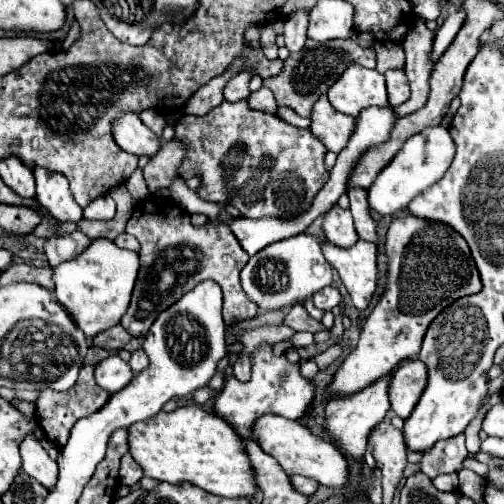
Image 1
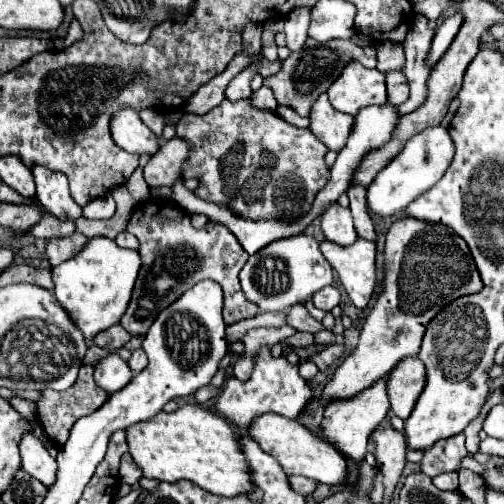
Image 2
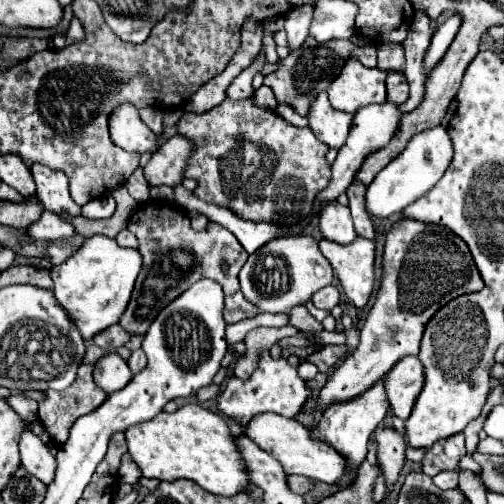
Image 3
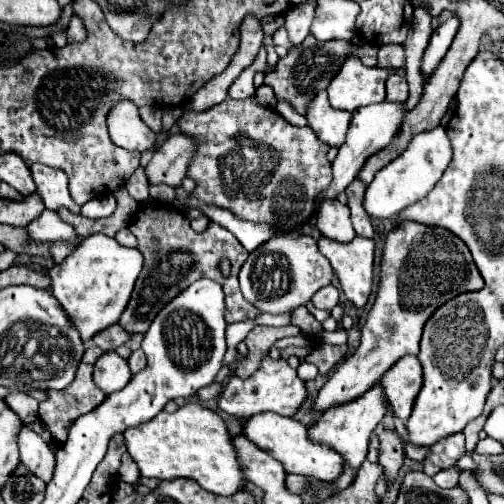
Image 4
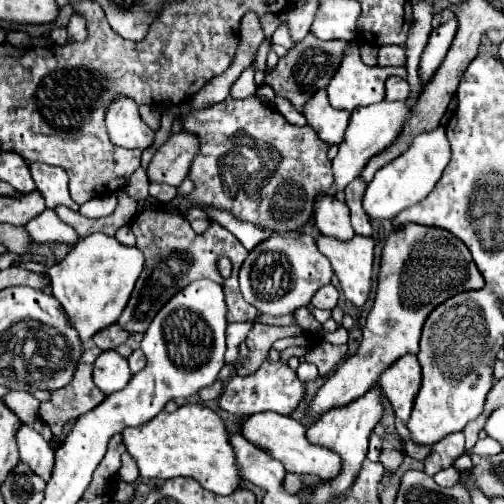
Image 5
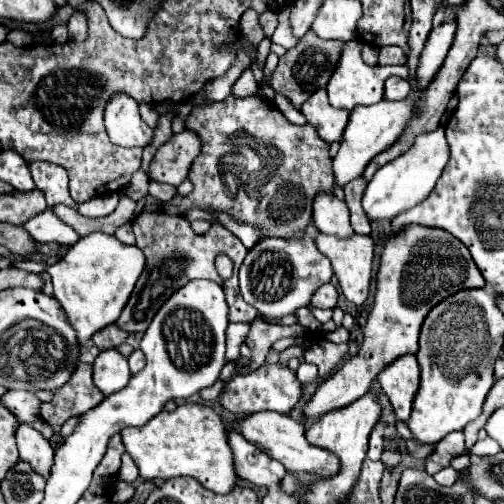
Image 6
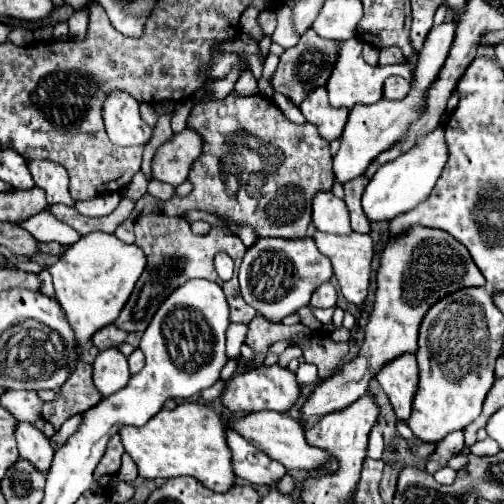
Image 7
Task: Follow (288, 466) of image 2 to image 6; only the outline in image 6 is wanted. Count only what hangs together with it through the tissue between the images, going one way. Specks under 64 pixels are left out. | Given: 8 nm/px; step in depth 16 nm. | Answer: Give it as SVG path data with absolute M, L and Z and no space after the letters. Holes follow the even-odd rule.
M256 412L256 414L240 420L236 428L256 448L264 450L268 456L282 462L288 472L306 472L306 474L316 474L320 478L330 478L330 476L336 476L340 470L338 456L334 456L326 448L310 444L304 436L304 432L306 432L304 424L296 422L290 416L280 416L278 412L260 412L260 414Z

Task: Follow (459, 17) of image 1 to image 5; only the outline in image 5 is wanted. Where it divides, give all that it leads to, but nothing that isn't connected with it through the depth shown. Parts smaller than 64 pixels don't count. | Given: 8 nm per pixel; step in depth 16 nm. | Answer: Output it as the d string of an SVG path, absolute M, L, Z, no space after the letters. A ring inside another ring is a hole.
M450 18L448 22L444 22L436 30L432 30L428 46L426 46L426 50L422 54L422 62L420 62L422 84L426 84L432 78L432 74L436 72L436 68L442 64L452 40L454 40L456 30L458 30L458 20L456 18Z

